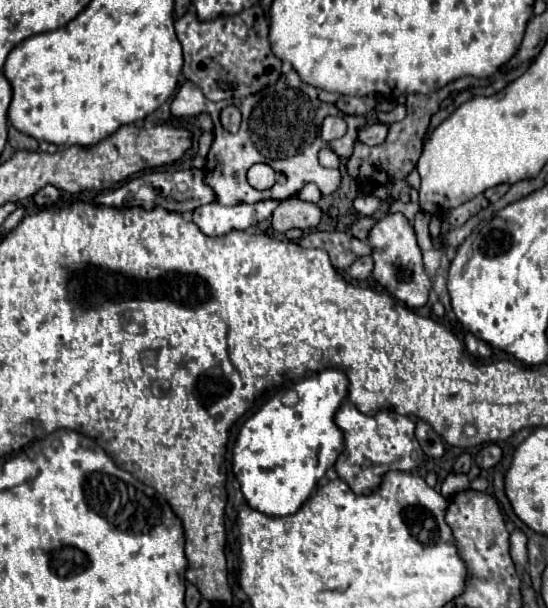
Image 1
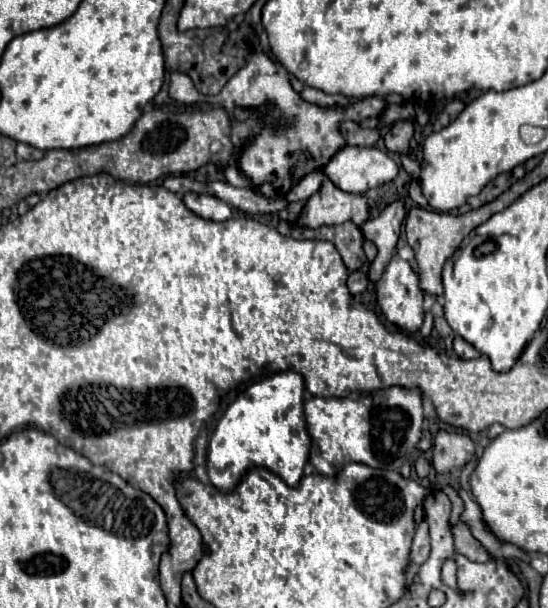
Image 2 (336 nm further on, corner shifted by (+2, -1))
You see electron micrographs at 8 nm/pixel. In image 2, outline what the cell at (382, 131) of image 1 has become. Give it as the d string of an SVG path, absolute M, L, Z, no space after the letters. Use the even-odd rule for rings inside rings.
M404 120L404 122L396 122L384 136L386 148L392 152L408 152L408 144L414 136L414 122L412 120Z

